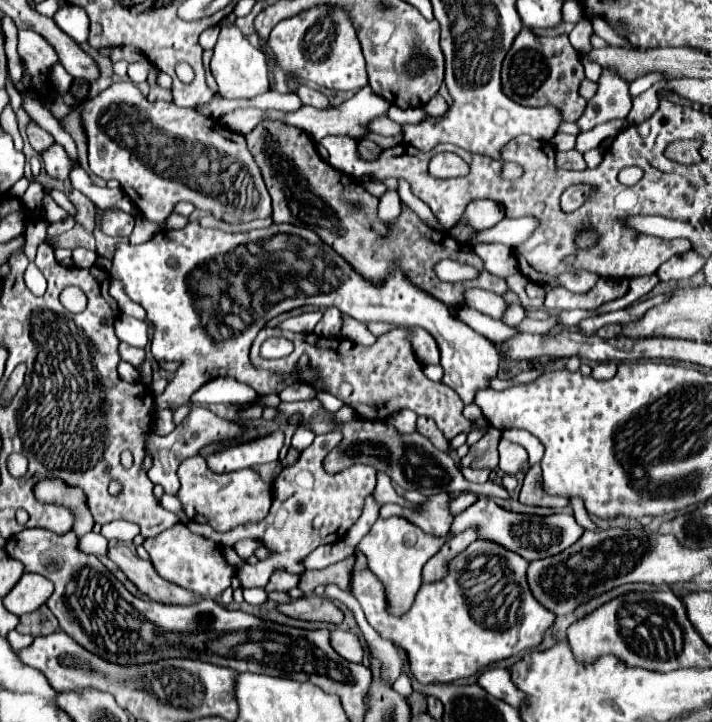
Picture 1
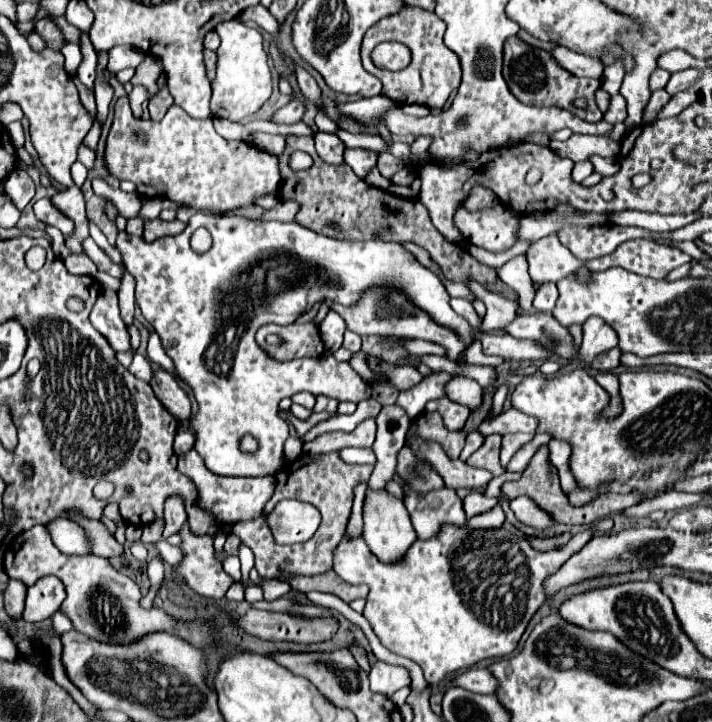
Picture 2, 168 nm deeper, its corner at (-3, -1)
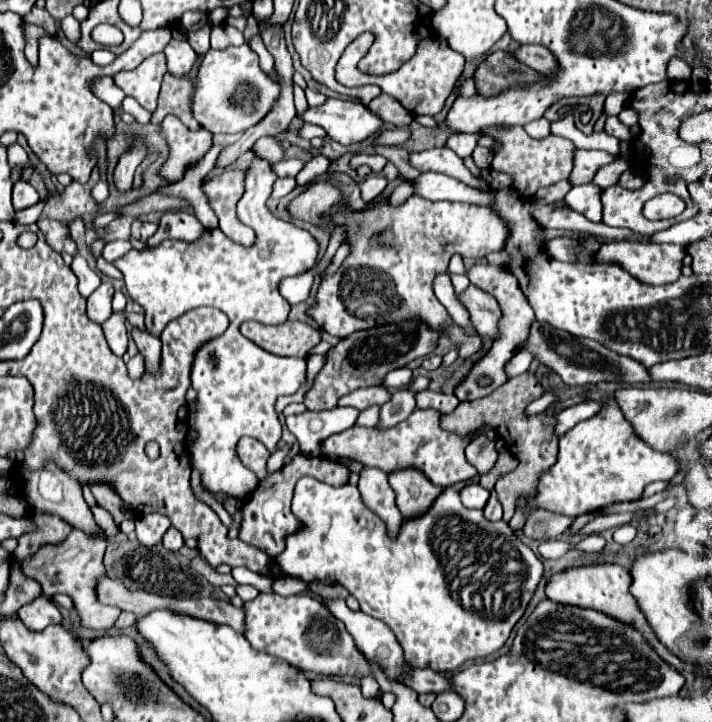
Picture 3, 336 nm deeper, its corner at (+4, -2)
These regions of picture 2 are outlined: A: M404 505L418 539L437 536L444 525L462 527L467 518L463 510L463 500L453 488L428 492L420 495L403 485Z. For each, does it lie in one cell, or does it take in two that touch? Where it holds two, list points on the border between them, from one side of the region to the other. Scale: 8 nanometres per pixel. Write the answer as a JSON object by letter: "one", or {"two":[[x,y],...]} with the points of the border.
{"A":"one"}

